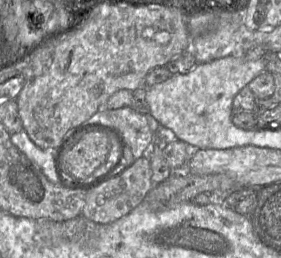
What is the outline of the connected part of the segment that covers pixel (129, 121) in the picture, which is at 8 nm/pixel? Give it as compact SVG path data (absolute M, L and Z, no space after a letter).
M131 107L100 110L91 120L111 124L120 132L124 148L117 171L123 171L137 159L147 155L151 146L156 143L155 133L151 130L146 116Z

